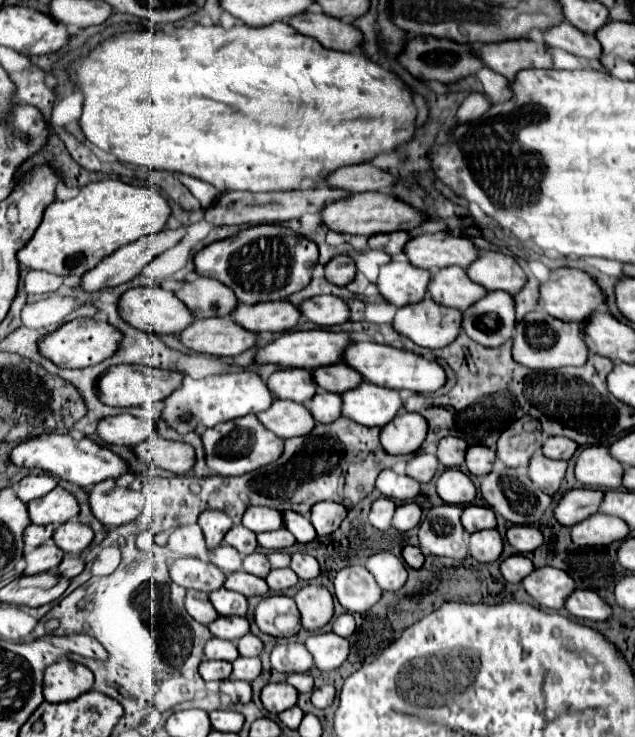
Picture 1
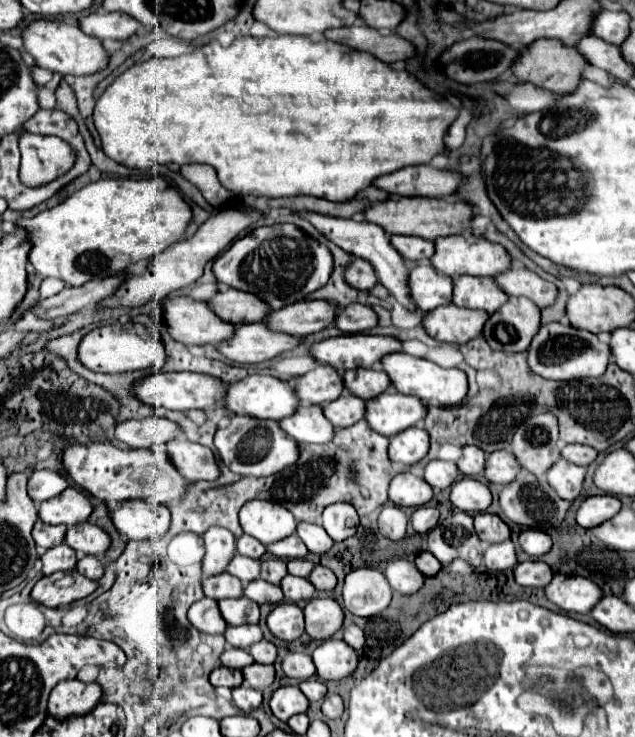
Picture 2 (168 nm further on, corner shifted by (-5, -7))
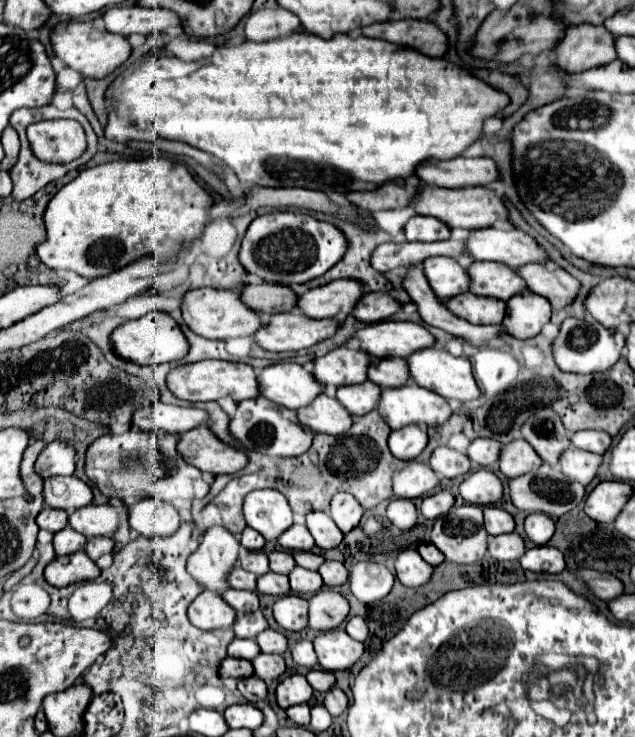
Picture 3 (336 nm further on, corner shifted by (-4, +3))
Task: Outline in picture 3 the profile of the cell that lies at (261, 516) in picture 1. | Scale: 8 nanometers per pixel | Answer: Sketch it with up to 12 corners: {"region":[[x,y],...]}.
{"region":[[258,489],[244,497],[244,519],[266,541],[292,525],[280,491]]}

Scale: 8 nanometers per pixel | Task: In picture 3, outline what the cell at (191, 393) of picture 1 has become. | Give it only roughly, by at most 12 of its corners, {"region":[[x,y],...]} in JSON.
{"region":[[276,363],[258,373],[258,391],[300,409],[322,393],[302,365]]}

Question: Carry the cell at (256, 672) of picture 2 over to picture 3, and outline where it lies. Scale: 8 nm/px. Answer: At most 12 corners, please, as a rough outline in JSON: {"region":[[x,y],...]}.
{"region":[[256,655],[254,675],[266,683],[286,669],[282,655]]}

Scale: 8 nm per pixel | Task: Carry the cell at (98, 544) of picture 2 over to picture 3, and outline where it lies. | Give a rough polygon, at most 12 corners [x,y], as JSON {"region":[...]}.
{"region":[[110,505],[76,509],[70,527],[84,537],[112,537],[118,513]]}

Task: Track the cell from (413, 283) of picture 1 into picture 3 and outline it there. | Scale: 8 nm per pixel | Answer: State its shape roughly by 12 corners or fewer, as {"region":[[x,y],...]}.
{"region":[[428,257],[426,279],[440,301],[468,291],[450,257]]}

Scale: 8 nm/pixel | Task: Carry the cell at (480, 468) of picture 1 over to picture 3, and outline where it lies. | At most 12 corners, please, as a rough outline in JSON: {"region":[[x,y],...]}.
{"region":[[524,439],[502,447],[498,465],[508,479],[542,459]]}

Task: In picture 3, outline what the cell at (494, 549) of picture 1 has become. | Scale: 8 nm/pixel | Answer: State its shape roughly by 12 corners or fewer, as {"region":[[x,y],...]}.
{"region":[[518,533],[488,537],[488,553],[498,561],[524,555]]}

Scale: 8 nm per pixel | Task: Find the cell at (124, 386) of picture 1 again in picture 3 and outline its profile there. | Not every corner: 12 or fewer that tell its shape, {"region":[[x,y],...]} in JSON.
{"region":[[232,361],[172,369],[166,385],[184,401],[258,397],[256,373]]}

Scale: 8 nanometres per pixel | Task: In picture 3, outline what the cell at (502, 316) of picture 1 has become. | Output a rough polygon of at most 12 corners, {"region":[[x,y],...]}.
{"region":[[524,289],[506,303],[504,329],[536,337],[550,321],[546,297]]}

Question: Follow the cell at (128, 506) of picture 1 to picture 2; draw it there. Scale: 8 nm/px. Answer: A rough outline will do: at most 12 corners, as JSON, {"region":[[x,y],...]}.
{"region":[[123,501],[111,511],[129,541],[159,539],[169,531],[165,505]]}

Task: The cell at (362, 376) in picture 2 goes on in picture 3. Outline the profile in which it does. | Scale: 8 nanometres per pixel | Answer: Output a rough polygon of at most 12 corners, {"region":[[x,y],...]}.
{"region":[[380,359],[368,367],[368,379],[382,389],[408,381],[406,361]]}

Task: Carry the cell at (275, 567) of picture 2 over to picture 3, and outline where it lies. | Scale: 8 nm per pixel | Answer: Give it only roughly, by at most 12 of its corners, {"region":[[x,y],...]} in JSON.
{"region":[[270,551],[274,573],[288,575],[296,567],[290,551]]}

